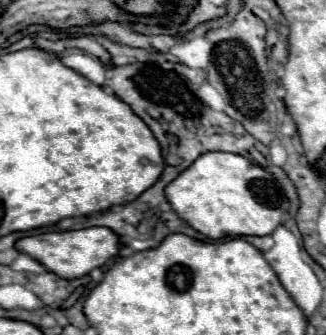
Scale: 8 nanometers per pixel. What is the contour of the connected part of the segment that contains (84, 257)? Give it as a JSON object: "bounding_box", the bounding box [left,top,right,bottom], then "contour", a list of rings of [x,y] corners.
{"bounding_box":[17,228,121,278],"contour":[[[85,228],[75,232],[47,232],[39,236],[27,236],[17,240],[17,250],[39,260],[49,272],[55,272],[61,278],[81,278],[95,268],[101,268],[109,260],[119,256],[121,242],[119,236],[109,228]]]}

